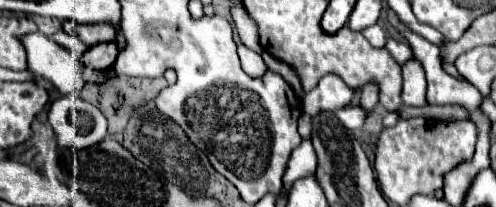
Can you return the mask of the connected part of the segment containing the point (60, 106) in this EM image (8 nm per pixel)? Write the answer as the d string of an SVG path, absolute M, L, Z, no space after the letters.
M79 94L53 100L47 110L49 124L57 134L59 148L85 148L107 136L107 120L101 110L85 102Z

